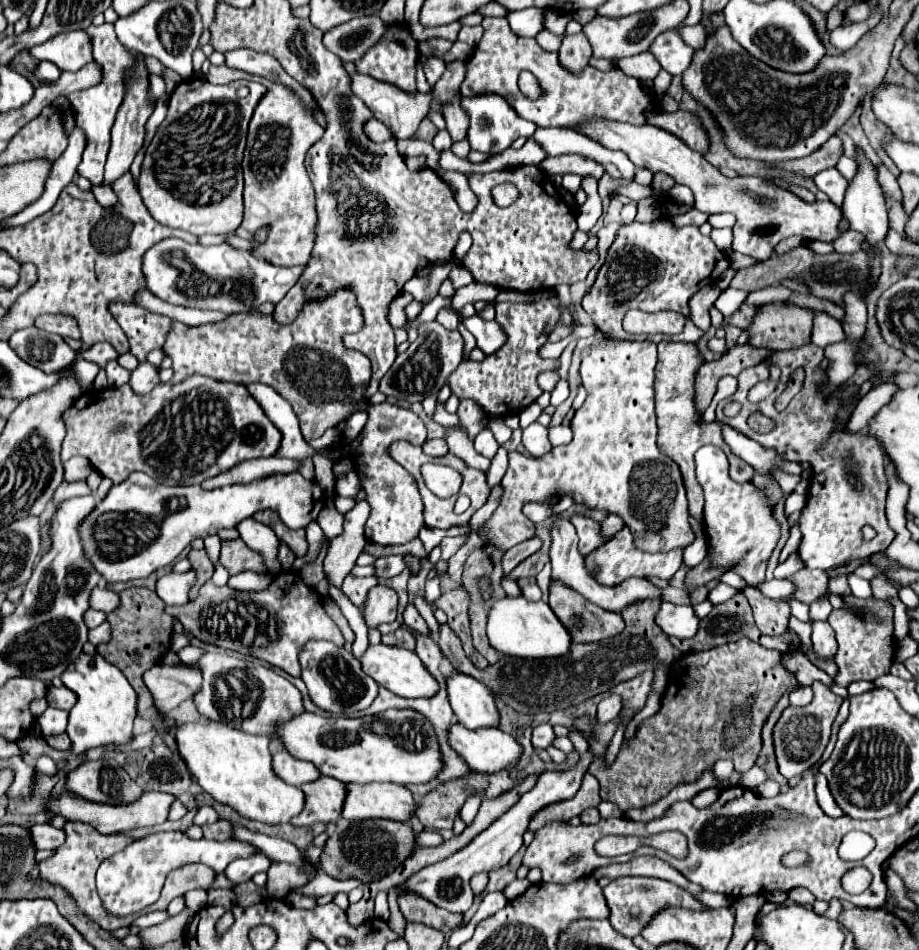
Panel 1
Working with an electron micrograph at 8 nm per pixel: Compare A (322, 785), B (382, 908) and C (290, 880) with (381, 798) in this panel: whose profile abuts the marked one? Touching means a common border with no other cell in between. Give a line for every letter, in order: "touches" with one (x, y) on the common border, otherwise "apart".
A: touches (344, 800)
B: apart
C: apart

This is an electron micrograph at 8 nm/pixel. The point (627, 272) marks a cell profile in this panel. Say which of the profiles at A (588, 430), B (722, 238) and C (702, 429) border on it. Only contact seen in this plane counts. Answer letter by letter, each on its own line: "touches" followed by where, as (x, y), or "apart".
A: touches (618, 338)
B: touches (716, 245)
C: touches (676, 341)

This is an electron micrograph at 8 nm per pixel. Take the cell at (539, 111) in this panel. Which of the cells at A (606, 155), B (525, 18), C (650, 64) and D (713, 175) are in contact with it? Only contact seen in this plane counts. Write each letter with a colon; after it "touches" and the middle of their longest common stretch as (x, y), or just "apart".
A: touches (557, 127)
B: touches (517, 33)
C: touches (630, 76)
D: touches (611, 120)

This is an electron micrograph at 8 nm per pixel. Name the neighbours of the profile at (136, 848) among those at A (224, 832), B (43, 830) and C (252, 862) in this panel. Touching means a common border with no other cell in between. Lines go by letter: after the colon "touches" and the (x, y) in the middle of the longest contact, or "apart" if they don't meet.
A: touches (216, 840)
B: apart
C: touches (238, 858)

